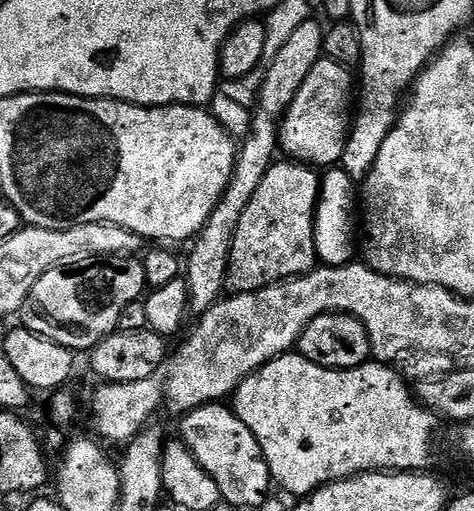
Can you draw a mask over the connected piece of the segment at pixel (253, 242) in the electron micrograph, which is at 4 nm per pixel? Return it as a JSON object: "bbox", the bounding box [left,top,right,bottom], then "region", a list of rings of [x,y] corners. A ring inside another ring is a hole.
{"bbox":[226,161,322,292],"region":[[[297,161],[270,164],[264,181],[256,185],[248,209],[240,217],[230,246],[230,268],[226,287],[231,292],[259,291],[273,283],[307,275],[319,266],[318,240],[314,238],[314,215],[318,211],[318,194],[322,180],[313,166]]]}

